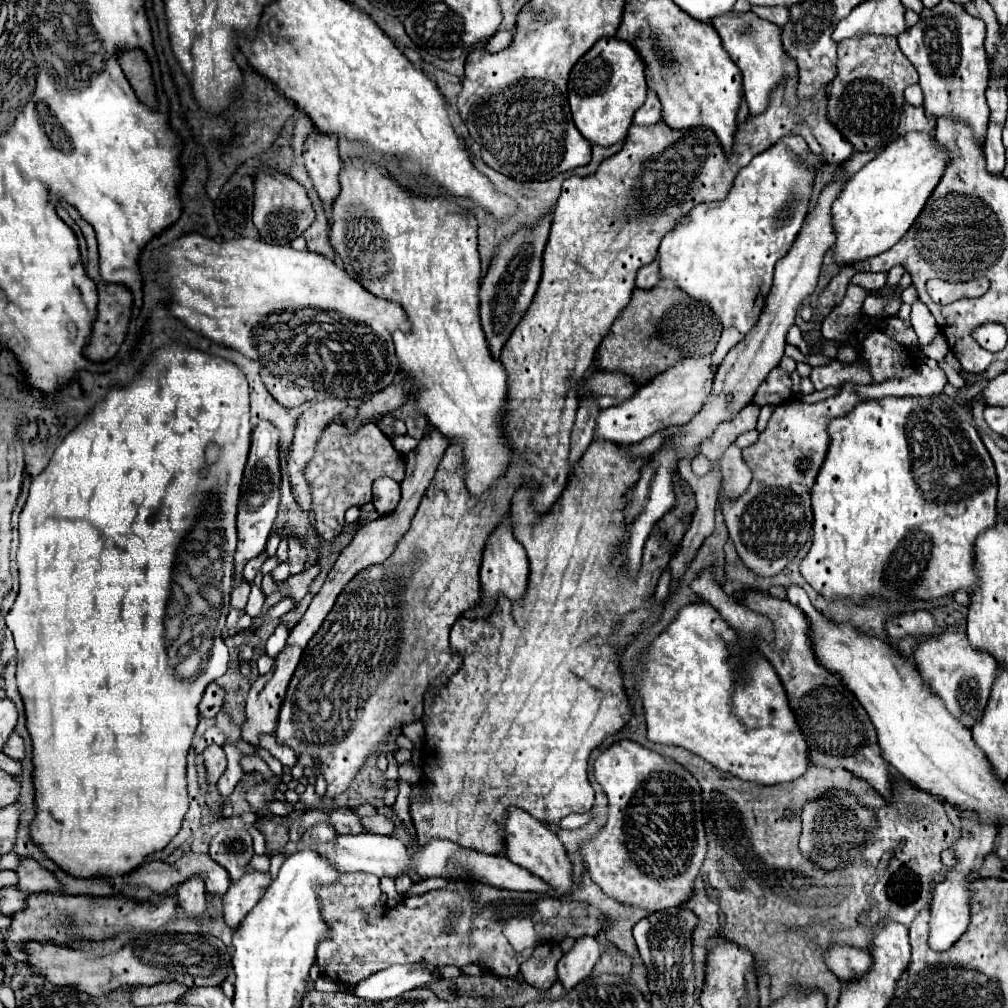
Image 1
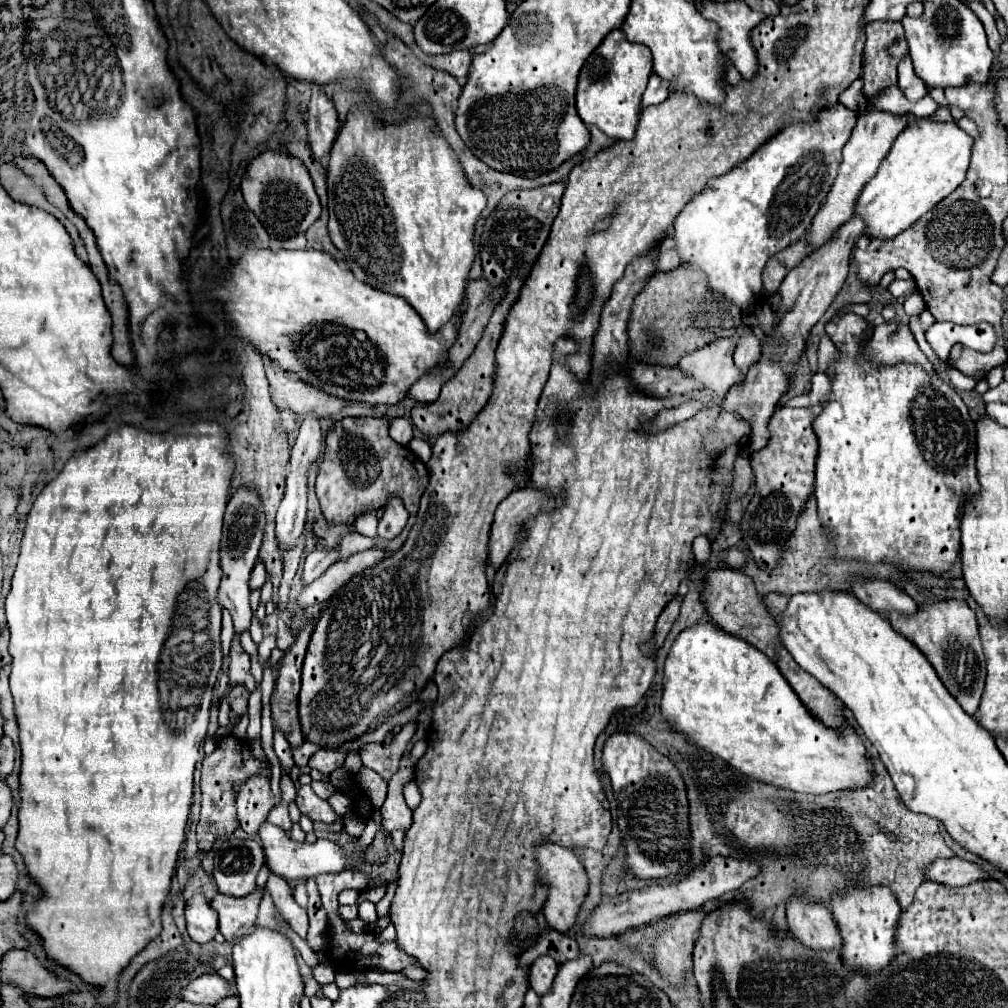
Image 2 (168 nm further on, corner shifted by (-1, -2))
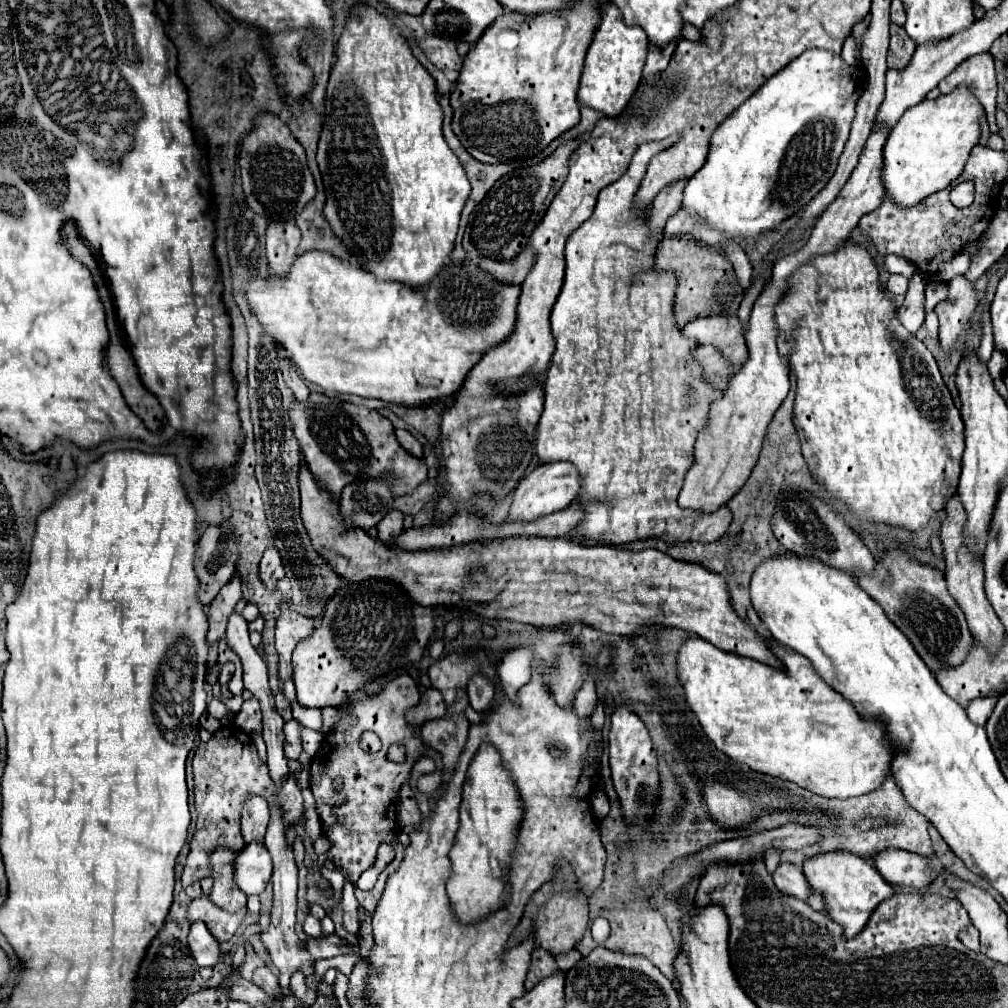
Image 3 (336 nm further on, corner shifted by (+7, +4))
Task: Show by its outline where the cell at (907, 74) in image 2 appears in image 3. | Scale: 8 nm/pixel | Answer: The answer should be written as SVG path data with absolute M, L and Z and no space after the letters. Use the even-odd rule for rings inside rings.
M892 24L890 26L890 50L888 50L888 68L890 70L902 70L910 64L910 58L914 56L914 42L906 36L902 26Z

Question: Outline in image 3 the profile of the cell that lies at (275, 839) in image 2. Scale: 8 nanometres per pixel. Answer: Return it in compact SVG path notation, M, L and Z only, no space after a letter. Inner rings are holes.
M254 842L240 852L236 860L236 886L250 894L262 894L272 876L272 858L264 842Z

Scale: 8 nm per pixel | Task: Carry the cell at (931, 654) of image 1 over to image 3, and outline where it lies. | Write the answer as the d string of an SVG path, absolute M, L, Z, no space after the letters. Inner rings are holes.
M894 552L894 554L886 554L886 558L876 564L876 570L870 576L858 572L856 578L858 578L860 588L870 598L874 598L882 606L886 616L908 636L908 640L912 642L912 646L916 648L920 658L926 662L926 666L934 674L940 672L942 668L948 668L948 666L960 666L966 660L968 652L972 650L972 634L970 634L970 630L966 626L966 620L964 620L964 614L962 614L960 606L948 594L946 580L944 580L944 574L940 570L934 570L930 566L922 566L922 564Z

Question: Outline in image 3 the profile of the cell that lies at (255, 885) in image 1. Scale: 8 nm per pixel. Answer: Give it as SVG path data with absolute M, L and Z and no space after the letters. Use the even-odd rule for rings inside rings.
M200 896L200 898L194 898L190 908L188 908L188 920L194 922L194 920L202 920L210 934L218 940L218 942L226 942L234 936L234 932L238 930L238 926L242 924L244 916L246 916L248 908L244 906L242 912L226 912L224 908L218 908L210 896Z

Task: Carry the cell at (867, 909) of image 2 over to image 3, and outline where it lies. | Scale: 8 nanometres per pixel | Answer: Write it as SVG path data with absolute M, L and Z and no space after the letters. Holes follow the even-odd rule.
M830 852L806 858L804 876L814 888L814 892L822 894L826 902L826 916L830 916L844 928L842 936L848 940L858 936L868 924L874 908L894 894L894 888L886 884L886 880L882 880L880 872L874 866L870 866L868 860L862 860L860 856L850 852Z

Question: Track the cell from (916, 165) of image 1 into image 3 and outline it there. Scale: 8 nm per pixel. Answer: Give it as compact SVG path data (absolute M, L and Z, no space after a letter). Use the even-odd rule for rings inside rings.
M964 86L932 102L922 100L906 110L898 124L890 130L882 150L880 182L886 190L884 200L890 200L902 208L912 208L930 194L940 192L954 182L960 176L970 150L978 144L978 118L982 112L984 110L978 106L978 100Z

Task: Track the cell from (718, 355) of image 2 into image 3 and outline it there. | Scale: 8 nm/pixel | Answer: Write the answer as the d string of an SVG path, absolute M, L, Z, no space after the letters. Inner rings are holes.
M738 316L696 318L694 322L684 326L682 334L694 338L698 346L714 346L722 354L722 358L734 368L740 368L748 360L744 330L738 322Z

